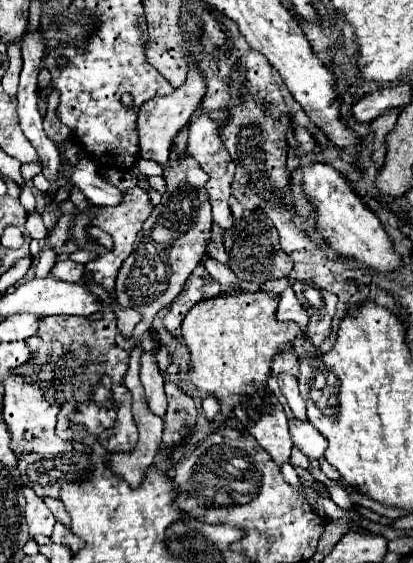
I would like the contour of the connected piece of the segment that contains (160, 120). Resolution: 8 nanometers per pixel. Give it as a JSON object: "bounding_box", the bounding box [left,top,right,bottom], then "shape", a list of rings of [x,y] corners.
{"bounding_box":[138,58,206,166],"shape":[[[194,58],[188,60],[188,76],[186,82],[176,88],[172,94],[168,96],[158,96],[152,98],[148,102],[144,102],[144,106],[140,108],[138,114],[138,134],[140,134],[140,156],[146,160],[154,160],[160,166],[168,166],[168,154],[170,154],[170,146],[172,140],[176,138],[176,134],[184,128],[184,124],[188,124],[190,116],[198,110],[204,92],[206,92],[206,82],[204,82],[204,74],[200,74],[198,64]]]}

